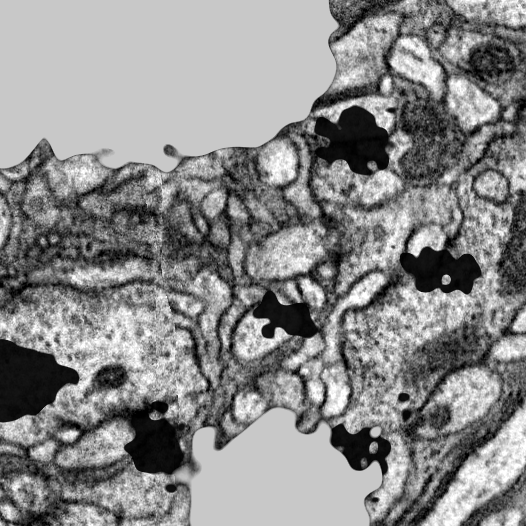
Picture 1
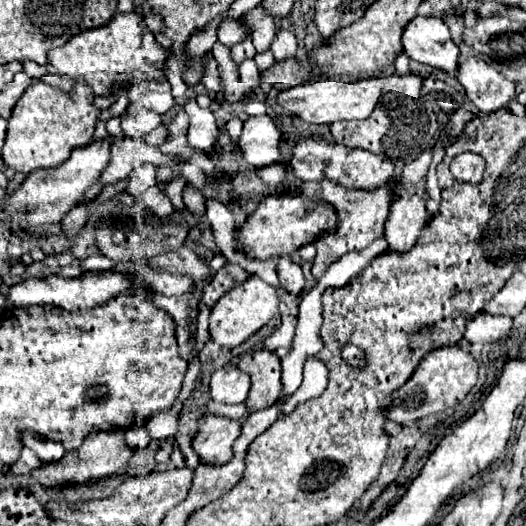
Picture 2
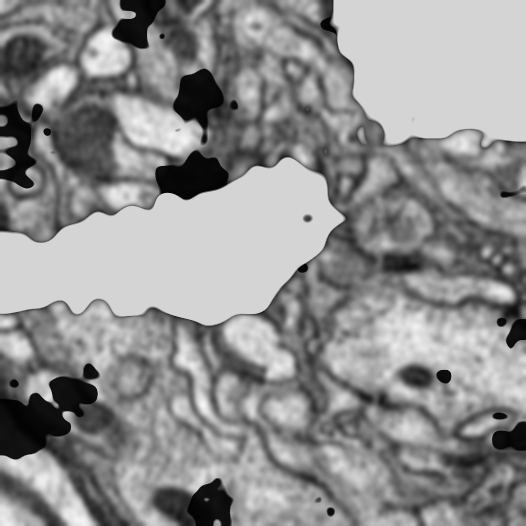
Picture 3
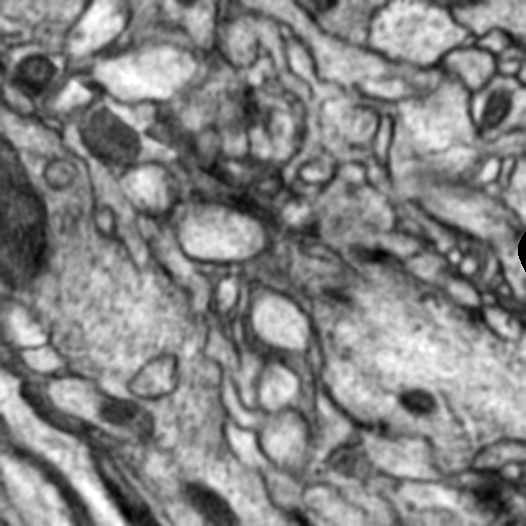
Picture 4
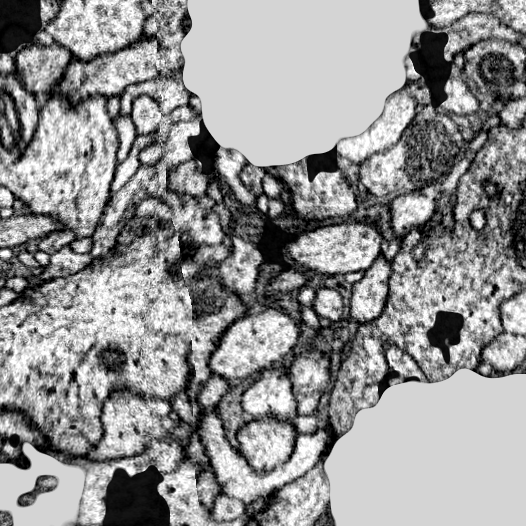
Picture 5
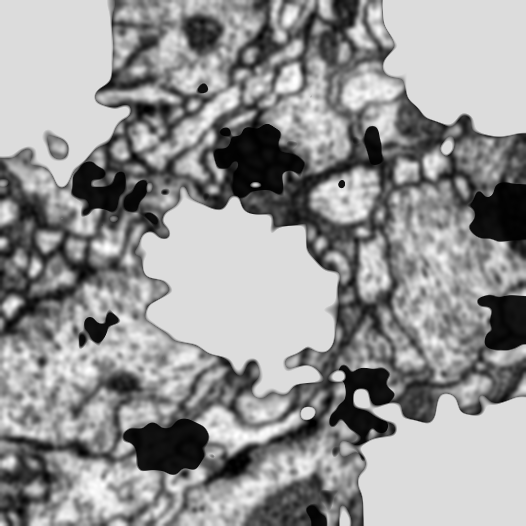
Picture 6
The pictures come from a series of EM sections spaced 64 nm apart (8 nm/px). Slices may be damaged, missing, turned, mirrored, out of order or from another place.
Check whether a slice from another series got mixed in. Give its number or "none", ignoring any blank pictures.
none

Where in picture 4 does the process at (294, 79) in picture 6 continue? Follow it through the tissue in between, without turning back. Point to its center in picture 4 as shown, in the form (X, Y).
(241, 40)

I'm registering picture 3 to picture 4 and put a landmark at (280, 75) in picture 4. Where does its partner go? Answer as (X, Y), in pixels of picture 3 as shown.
(290, 117)

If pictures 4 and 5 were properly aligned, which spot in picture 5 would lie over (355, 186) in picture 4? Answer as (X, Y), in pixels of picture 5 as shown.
(149, 170)

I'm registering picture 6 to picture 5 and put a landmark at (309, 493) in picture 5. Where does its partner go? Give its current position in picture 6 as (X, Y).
(290, 454)

